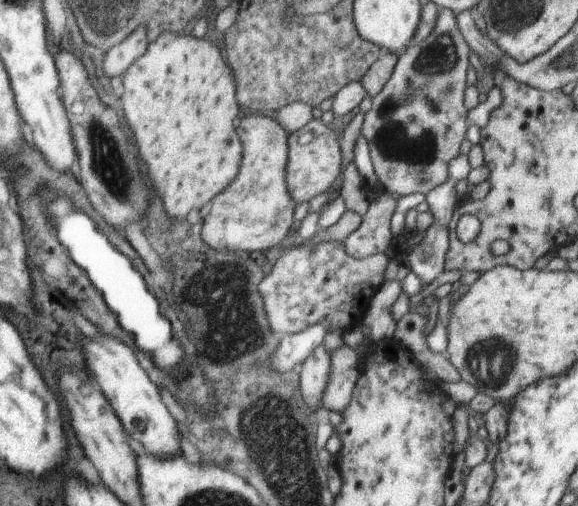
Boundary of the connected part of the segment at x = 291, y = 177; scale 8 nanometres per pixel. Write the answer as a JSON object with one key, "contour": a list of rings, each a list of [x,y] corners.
{"contour":[[[314,119],[302,129],[292,132],[291,155],[287,163],[287,188],[291,191],[292,199],[297,203],[312,201],[318,195],[326,193],[342,173],[340,167],[342,167],[340,143],[327,123]]]}

